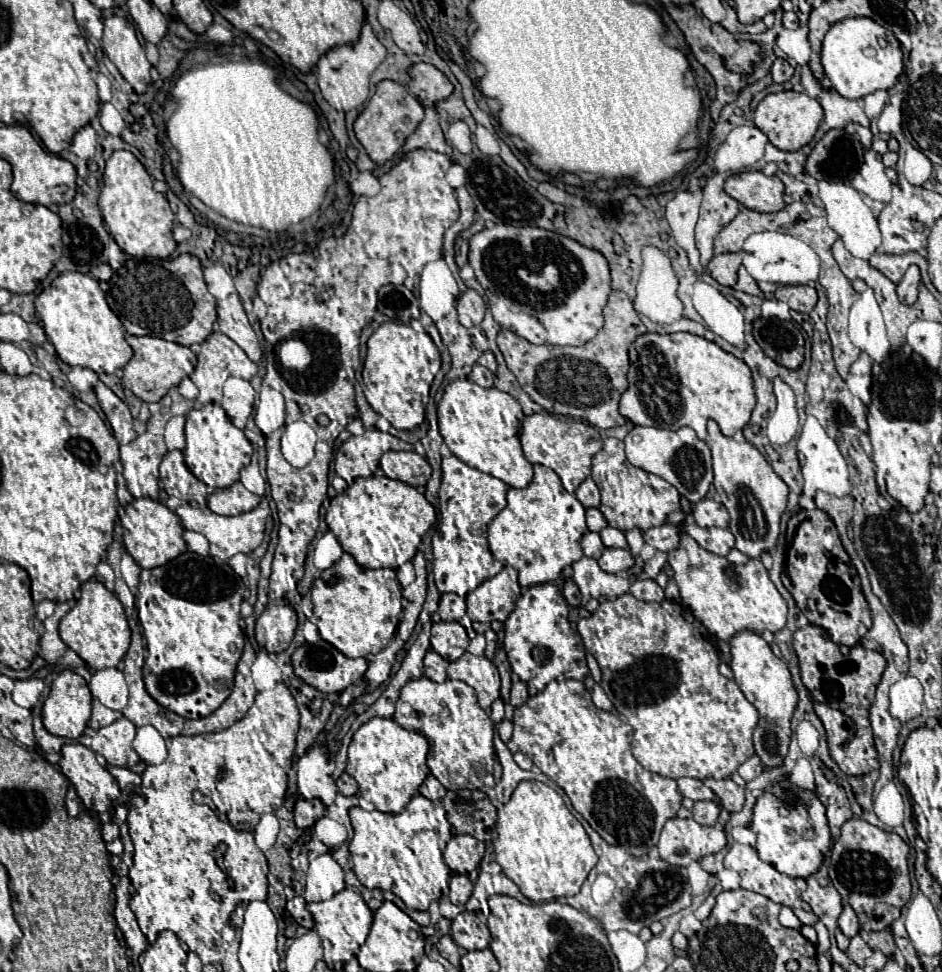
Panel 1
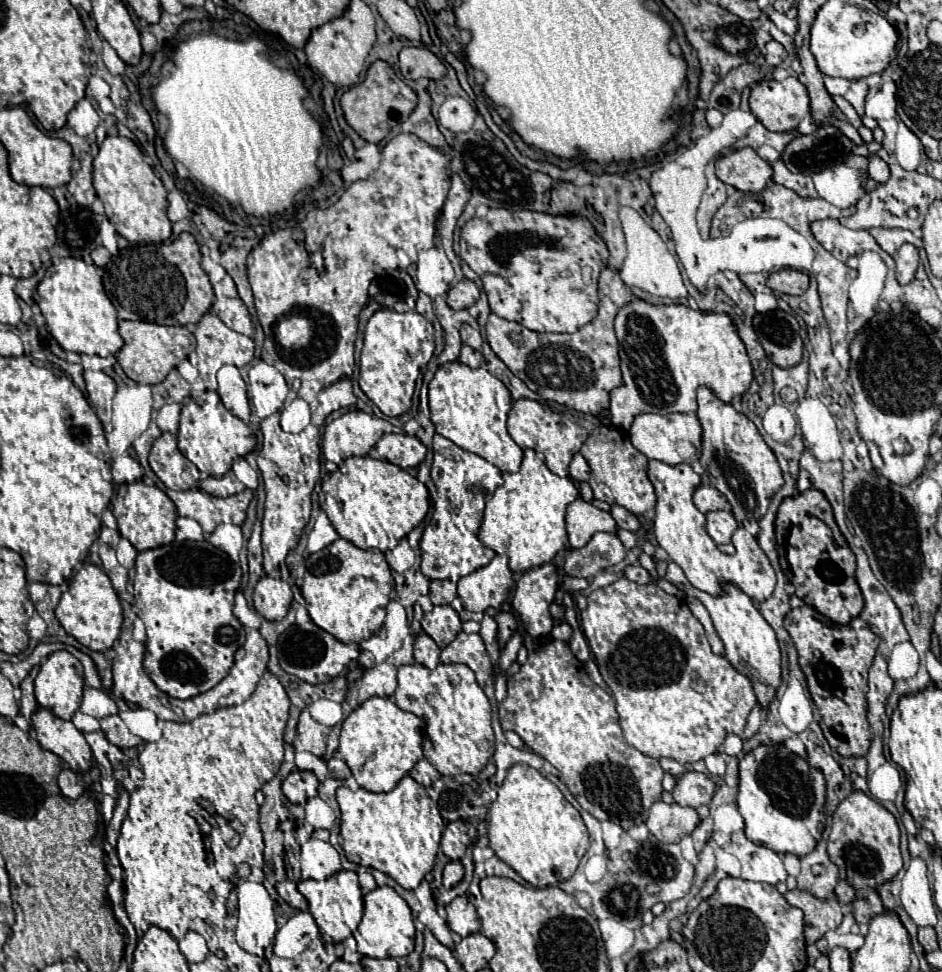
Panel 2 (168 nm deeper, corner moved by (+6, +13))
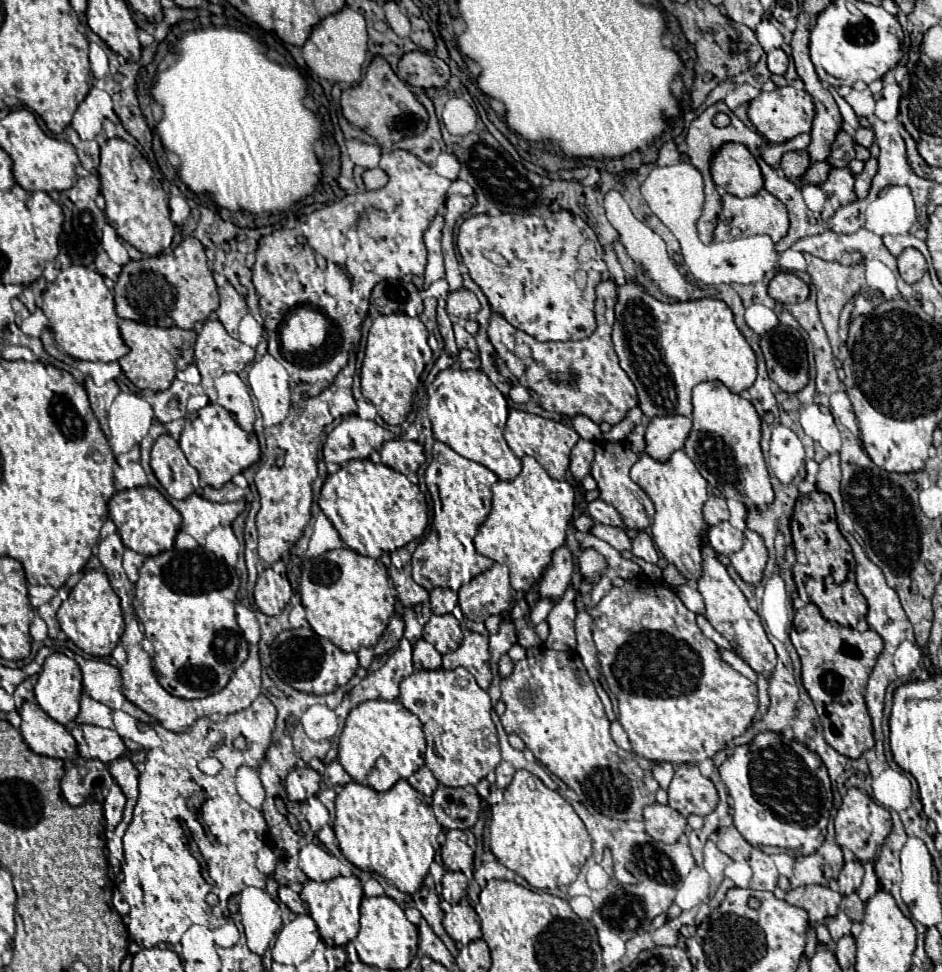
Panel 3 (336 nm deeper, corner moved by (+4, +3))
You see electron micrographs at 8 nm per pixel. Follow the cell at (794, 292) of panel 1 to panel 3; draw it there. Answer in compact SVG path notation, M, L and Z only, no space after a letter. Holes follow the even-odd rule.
M777 272L769 282L769 296L781 304L797 304L807 300L809 286L791 272Z

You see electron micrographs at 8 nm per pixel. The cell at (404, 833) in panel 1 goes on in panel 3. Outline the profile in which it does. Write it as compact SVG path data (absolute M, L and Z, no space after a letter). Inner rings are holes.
M399 780L387 792L377 792L371 786L363 786L359 782L345 784L335 798L337 812L335 812L335 824L333 824L341 854L363 872L377 872L383 878L391 880L401 892L407 892L407 894L415 892L421 886L425 874L429 872L429 866L435 858L435 840L441 832L441 826L433 816L433 808L421 800L425 800L425 796L421 796L421 792L411 788L407 780Z

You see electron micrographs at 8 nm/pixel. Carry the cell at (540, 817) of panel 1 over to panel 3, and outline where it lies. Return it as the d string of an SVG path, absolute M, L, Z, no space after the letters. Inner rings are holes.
M527 770L515 772L511 784L505 790L503 802L491 808L489 830L491 830L491 852L495 854L495 858L509 870L523 876L537 890L553 890L575 882L581 866L591 856L589 832L581 822L581 818L571 808L571 804L559 792L547 788L537 776L533 776Z

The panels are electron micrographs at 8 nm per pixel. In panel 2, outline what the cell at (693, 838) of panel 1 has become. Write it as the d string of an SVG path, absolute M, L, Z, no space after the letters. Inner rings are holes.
M655 802L649 810L647 828L663 844L679 842L685 834L693 834L699 826L699 816L695 808L683 808L679 804Z

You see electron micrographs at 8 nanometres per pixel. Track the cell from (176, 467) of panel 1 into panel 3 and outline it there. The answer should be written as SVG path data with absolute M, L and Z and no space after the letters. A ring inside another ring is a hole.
M161 434L151 448L151 468L169 496L183 500L193 492L201 492L197 470L187 462L179 442L169 434Z

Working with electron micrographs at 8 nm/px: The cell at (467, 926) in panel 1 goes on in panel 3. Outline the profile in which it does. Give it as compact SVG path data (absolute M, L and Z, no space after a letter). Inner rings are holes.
M455 904L443 918L443 926L447 934L459 942L459 944L469 944L473 940L481 938L481 926L479 926L479 916L469 904Z

